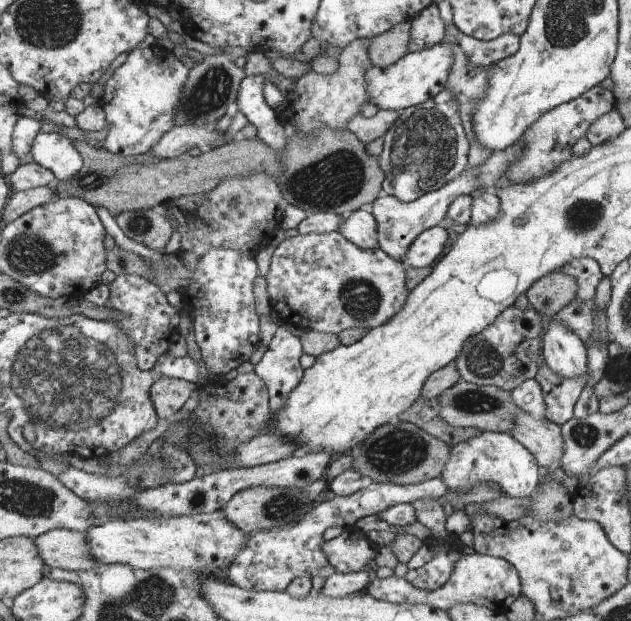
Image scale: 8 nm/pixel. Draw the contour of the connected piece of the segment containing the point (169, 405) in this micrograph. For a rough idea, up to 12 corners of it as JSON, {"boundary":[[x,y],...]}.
{"boundary":[[159,379],[150,396],[158,418],[171,421],[195,383]]}

